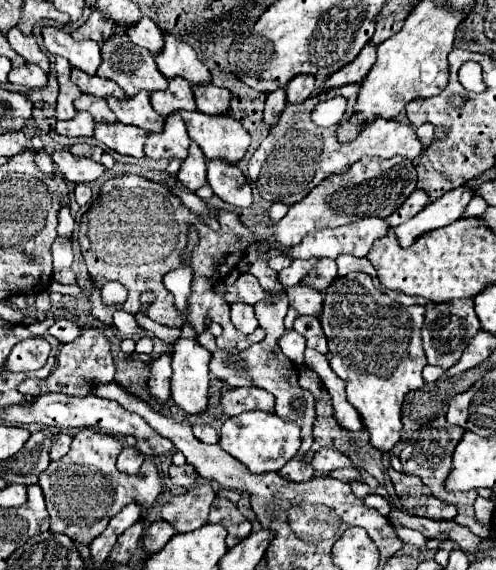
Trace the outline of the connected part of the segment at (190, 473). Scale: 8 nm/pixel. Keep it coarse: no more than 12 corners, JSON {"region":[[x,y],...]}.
{"region":[[171,464],[169,476],[175,486],[191,488],[199,474],[191,464]]}

